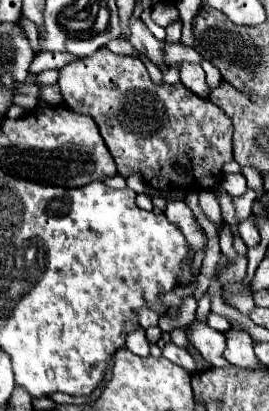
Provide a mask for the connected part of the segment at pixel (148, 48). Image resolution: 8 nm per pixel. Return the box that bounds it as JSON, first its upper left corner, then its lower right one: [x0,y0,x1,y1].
[129,18,165,68]

